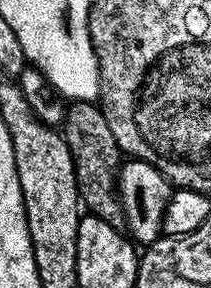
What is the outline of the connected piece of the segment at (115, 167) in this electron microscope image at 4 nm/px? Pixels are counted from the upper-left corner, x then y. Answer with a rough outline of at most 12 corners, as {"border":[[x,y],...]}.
{"border":[[69,103],[62,135],[81,205],[123,233],[122,153],[99,103]]}

